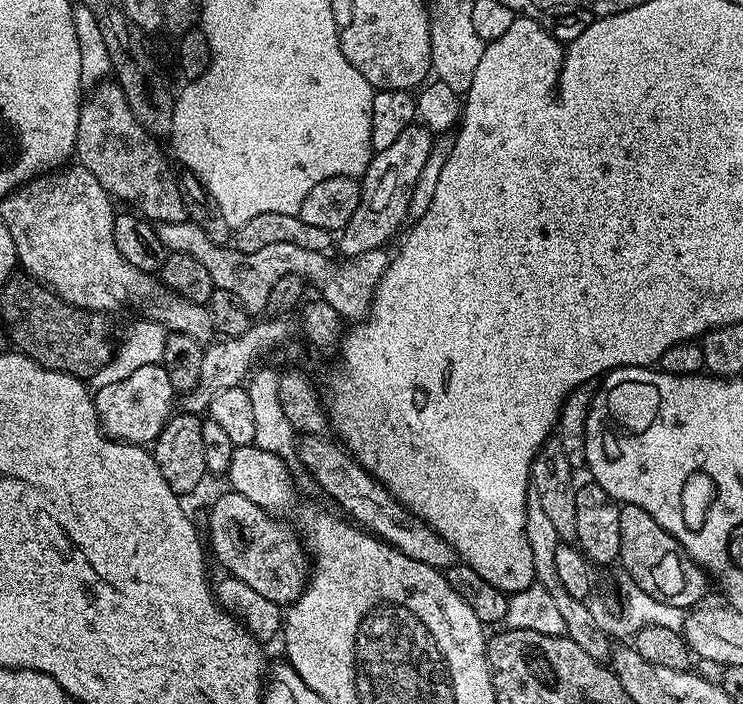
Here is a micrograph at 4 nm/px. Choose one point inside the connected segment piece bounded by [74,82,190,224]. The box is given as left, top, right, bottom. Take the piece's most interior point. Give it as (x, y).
(112, 144)

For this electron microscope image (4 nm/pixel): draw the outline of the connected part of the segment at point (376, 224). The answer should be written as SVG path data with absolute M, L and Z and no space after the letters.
M414 122L406 130L402 130L402 134L398 134L398 139L392 145L386 146L386 150L376 152L373 155L372 161L368 164L368 169L360 180L358 210L354 210L354 218L350 218L350 222L346 222L346 226L338 236L338 248L340 244L341 250L345 252L343 253L345 257L365 254L375 248L384 248L388 244L386 243L387 240L403 226L404 220L409 219L408 207L410 206L412 191L420 175L424 173L426 158L430 158L433 139L433 133L428 128Z

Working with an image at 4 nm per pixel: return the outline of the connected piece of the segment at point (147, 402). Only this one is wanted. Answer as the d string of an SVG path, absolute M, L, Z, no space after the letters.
M164 365L142 366L134 374L122 378L122 382L110 382L110 386L95 389L94 399L100 427L105 436L112 440L122 440L126 444L151 445L173 415L172 399L177 399L178 391L170 382Z

